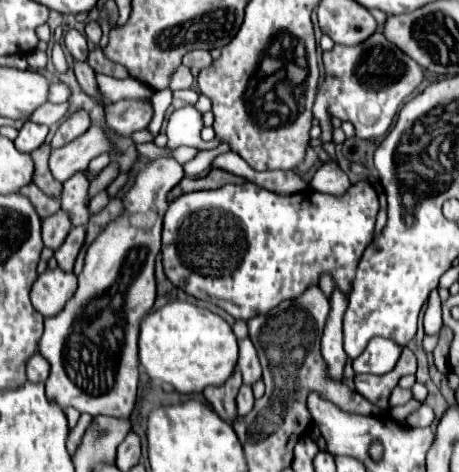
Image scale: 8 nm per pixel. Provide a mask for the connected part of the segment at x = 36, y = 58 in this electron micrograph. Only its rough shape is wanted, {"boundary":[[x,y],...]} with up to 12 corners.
{"boundary":[[34,50],[26,56],[32,70],[46,68],[46,52]]}

